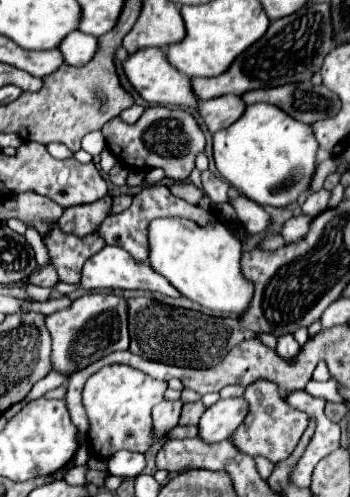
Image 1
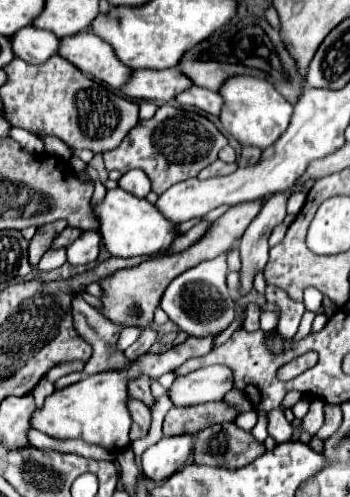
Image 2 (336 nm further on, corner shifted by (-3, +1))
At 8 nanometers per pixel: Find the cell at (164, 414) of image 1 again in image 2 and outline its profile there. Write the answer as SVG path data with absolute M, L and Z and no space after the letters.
M210 365L176 377L168 395L176 407L220 401L232 389L232 371L226 365Z

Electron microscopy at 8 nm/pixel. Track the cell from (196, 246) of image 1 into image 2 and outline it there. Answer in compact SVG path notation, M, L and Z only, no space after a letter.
M120 187L108 189L104 201L92 209L100 219L100 235L104 239L104 245L114 257L166 257L174 239L180 235L178 223L166 221L156 205L148 203L146 199L138 199Z

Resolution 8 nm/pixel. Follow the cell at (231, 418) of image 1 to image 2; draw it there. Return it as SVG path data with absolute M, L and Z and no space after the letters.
M194 435L162 437L142 455L142 471L148 479L160 481L178 471L194 451Z

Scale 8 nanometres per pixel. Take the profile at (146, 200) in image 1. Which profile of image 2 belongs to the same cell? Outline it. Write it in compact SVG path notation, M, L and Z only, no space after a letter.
M62 247L62 249L54 249L54 251L50 251L50 253L46 253L42 259L40 259L40 263L38 263L38 269L56 269L56 267L60 267L60 265L64 265L66 263L66 247Z

